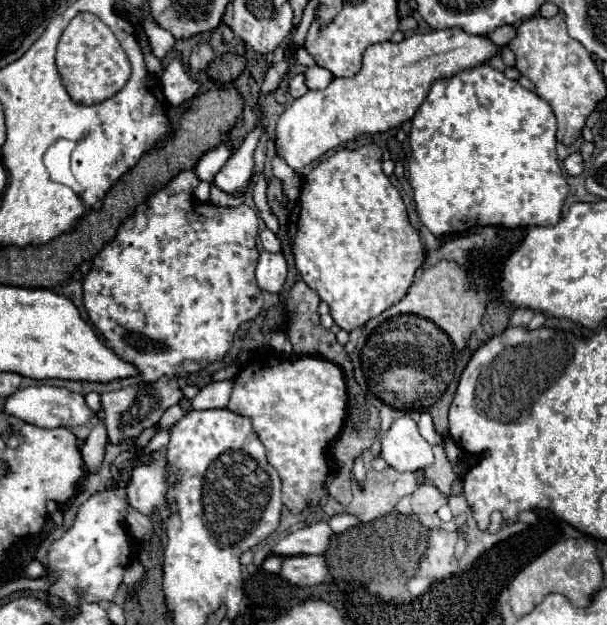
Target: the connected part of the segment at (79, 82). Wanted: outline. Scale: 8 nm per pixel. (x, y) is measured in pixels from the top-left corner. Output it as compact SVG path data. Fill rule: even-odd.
M77 17L65 27L57 45L57 71L69 97L79 105L101 103L119 93L131 77L131 63L121 51L117 37L93 33L93 23L77 23Z

